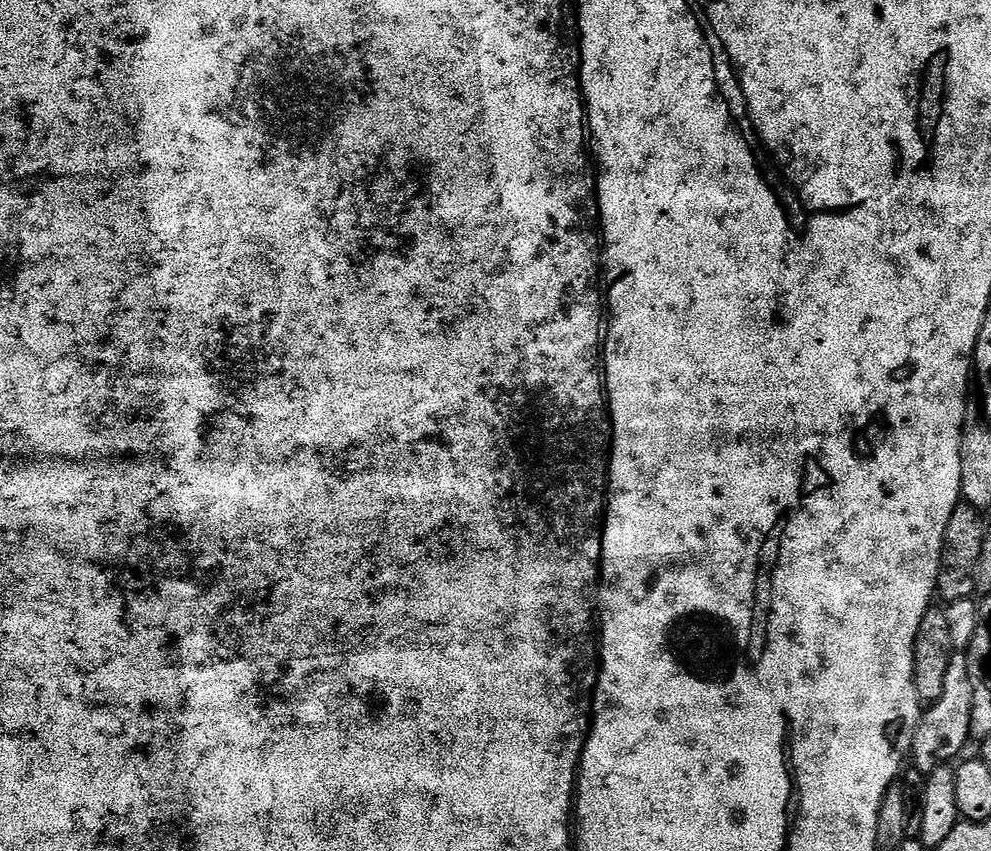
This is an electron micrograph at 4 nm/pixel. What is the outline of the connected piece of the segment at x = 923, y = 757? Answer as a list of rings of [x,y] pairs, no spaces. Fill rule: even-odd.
[[[953,655],[952,660],[946,666],[940,697],[923,709],[912,739],[910,764],[913,764],[921,774],[951,765],[961,755],[959,752],[967,746],[972,736],[973,706],[974,686],[970,686],[967,655]]]

